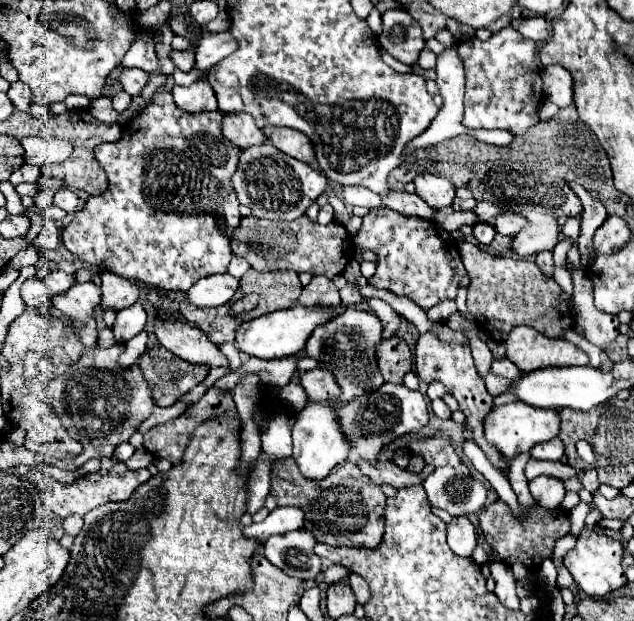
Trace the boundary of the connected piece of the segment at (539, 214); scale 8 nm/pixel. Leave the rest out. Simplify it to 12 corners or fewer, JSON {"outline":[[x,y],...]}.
{"outline":[[526,206],[530,220],[510,250],[534,256],[558,244],[560,230],[550,208]]}

